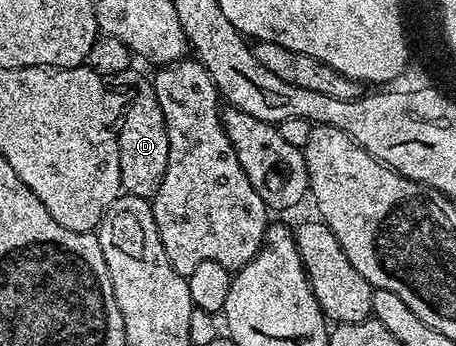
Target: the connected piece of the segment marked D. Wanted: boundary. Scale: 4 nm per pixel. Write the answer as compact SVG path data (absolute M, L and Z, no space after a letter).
M131 69L119 75L109 76L109 86L115 89L135 87L138 96L129 100L118 128L118 144L120 145L120 181L122 191L127 195L135 195L141 199L153 200L160 189L160 181L164 181L164 173L168 169L168 129L164 125L164 113L160 109L160 101L156 101L151 80L138 79L137 70Z

